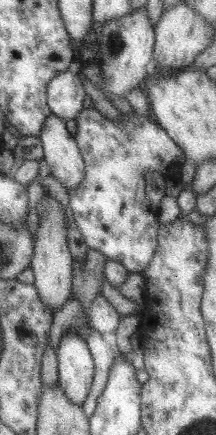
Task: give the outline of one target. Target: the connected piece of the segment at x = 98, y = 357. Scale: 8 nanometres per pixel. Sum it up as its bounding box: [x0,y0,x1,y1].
[82,330,116,418]

